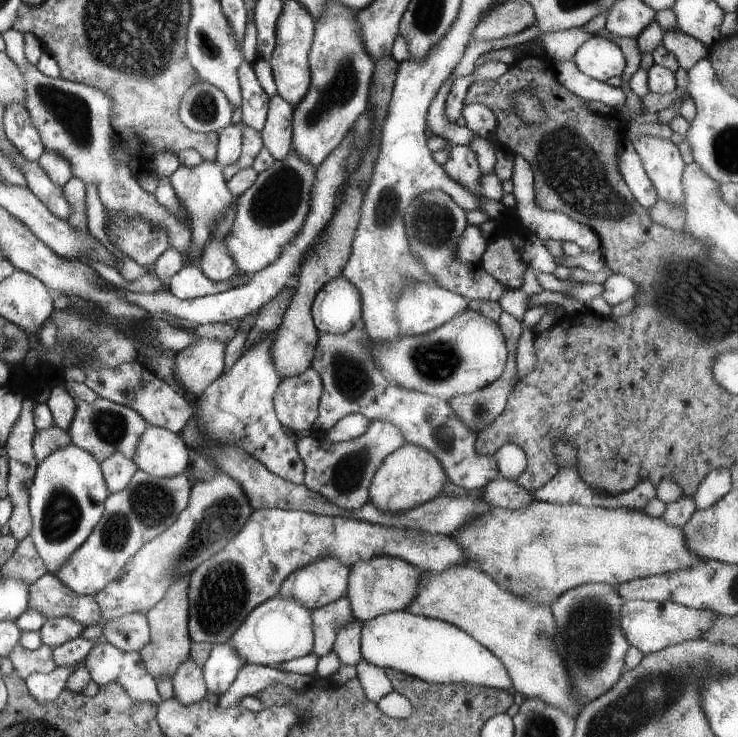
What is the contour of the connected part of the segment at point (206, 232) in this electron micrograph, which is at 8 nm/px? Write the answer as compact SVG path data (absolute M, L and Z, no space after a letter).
M216 160L201 162L193 168L178 164L175 172L168 176L171 186L175 190L175 198L179 200L179 204L183 208L183 216L191 228L191 246L187 246L187 250L189 250L187 263L197 265L201 246L211 236L215 222L223 216L223 212L229 208L231 202L236 202L236 197L225 188L225 180L221 174L222 167L222 164L219 164Z

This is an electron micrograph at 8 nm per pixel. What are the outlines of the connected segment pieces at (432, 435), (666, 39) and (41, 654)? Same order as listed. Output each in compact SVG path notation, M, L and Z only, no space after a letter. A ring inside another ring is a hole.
M351 326L343 334L318 335L311 368L320 374L321 396L312 433L328 431L343 416L359 413L369 420L385 420L401 430L404 444L415 444L429 450L441 464L448 481L465 489L483 488L499 476L491 456L475 452L475 432L471 432L449 408L446 400L393 386L369 356L368 336Z
M667 30L663 32L663 48L675 57L677 64L683 70L689 70L700 58L708 58L708 48L699 40L689 36L681 30Z
M15 644L7 657L13 670L19 674L19 678L25 680L31 673L49 674L56 667L51 652L53 649L47 645L41 645L30 651Z

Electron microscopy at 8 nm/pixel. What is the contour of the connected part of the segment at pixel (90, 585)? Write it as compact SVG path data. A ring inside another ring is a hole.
M137 469L125 488L108 494L101 518L93 530L51 576L55 576L75 594L88 597L97 594L105 584L118 577L127 559L142 544L149 542L175 522L177 515L187 506L190 490L183 473L157 478Z

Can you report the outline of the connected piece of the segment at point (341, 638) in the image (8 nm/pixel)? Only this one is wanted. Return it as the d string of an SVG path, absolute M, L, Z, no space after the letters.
M352 619L343 628L339 628L335 634L332 650L335 652L335 656L339 658L340 664L355 666L362 659L360 653L361 627L361 622Z

